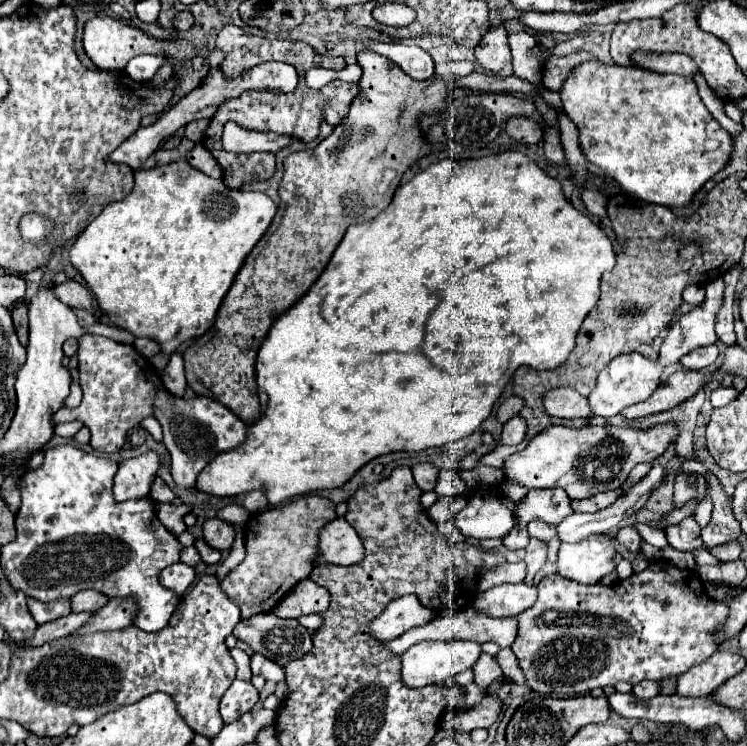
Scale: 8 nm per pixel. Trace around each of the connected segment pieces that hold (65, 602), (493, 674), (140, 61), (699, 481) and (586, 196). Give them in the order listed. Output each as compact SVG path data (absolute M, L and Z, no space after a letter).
M28 597L26 603L28 603L28 609L30 609L32 617L36 619L36 623L48 623L48 621L60 619L70 613L70 599L56 599L56 601L42 603L38 599Z
M486 653L480 655L480 659L478 659L476 665L472 667L472 671L474 671L474 683L476 683L478 687L484 687L484 689L488 689L490 683L496 681L496 679L502 675L502 669L500 669L496 657L486 655Z
M138 55L138 57L134 57L126 65L126 73L134 81L150 81L156 75L160 65L162 65L162 57L156 57L156 55Z
M678 473L674 483L674 507L680 509L692 497L706 497L706 481L698 473Z
M582 189L580 193L582 197L582 203L586 205L586 209L596 215L596 217L606 217L606 197L598 191L592 191L592 189Z

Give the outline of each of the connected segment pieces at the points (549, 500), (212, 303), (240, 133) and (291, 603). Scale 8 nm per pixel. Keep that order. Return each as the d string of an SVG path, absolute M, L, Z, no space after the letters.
M558 487L528 491L526 499L516 507L516 517L520 523L542 519L550 525L558 525L570 513L572 513L570 497L566 495L564 489L558 489Z
M182 159L182 161L170 163L170 165L158 165L158 167L152 167L152 169L140 169L140 171L136 171L136 183L134 183L134 189L130 191L130 195L124 201L116 201L116 203L108 205L78 235L78 239L70 247L70 263L84 277L88 289L92 291L92 295L98 301L98 307L102 309L104 315L108 315L108 319L114 325L130 331L134 337L150 337L150 339L158 341L162 345L162 351L168 353L168 355L172 355L182 341L192 339L192 337L200 337L200 335L204 335L212 327L216 311L218 311L218 305L222 303L224 295L228 293L228 289L230 289L236 273L240 271L244 259L248 257L248 253L252 251L252 247L260 241L260 237L270 227L274 215L276 215L276 205L274 205L274 201L268 195L256 193L256 191L242 191L242 189L238 189L238 191L234 189L232 191L220 179L212 179L212 177L204 175L202 171L194 169L186 159Z
M234 121L226 123L226 131L222 135L222 145L226 151L232 153L254 153L254 151L270 151L278 153L280 149L288 147L292 143L292 137L278 135L278 133L256 133L242 129Z
M304 579L298 583L274 609L276 617L296 619L306 613L322 613L330 603L330 595L324 587L316 585L312 579Z

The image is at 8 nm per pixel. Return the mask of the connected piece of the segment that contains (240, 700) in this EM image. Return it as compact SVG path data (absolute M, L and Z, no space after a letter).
M236 679L220 701L220 713L224 723L232 723L248 713L258 703L258 689L250 681Z

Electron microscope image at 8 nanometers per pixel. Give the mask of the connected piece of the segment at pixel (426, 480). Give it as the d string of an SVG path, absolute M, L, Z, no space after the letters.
M416 463L412 467L412 471L414 471L414 479L422 491L432 491L436 487L438 475L440 475L438 467L434 467L432 463Z

